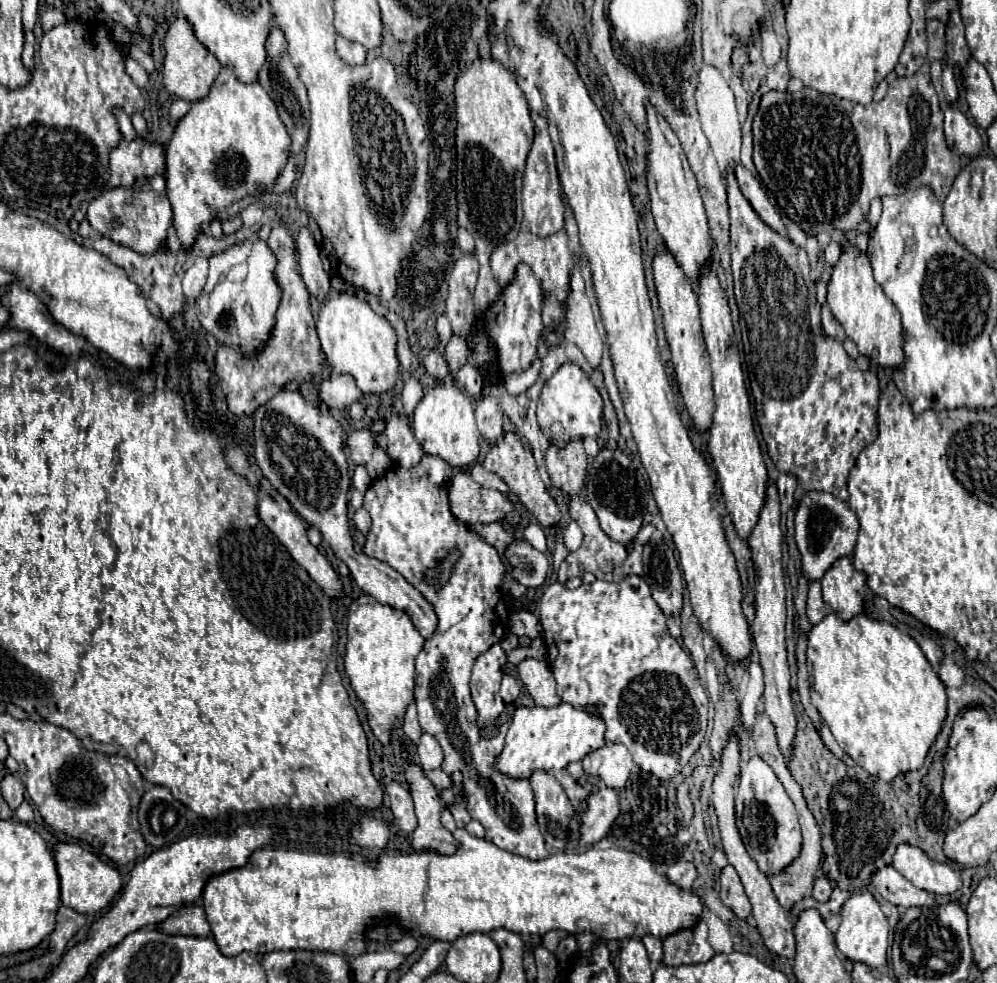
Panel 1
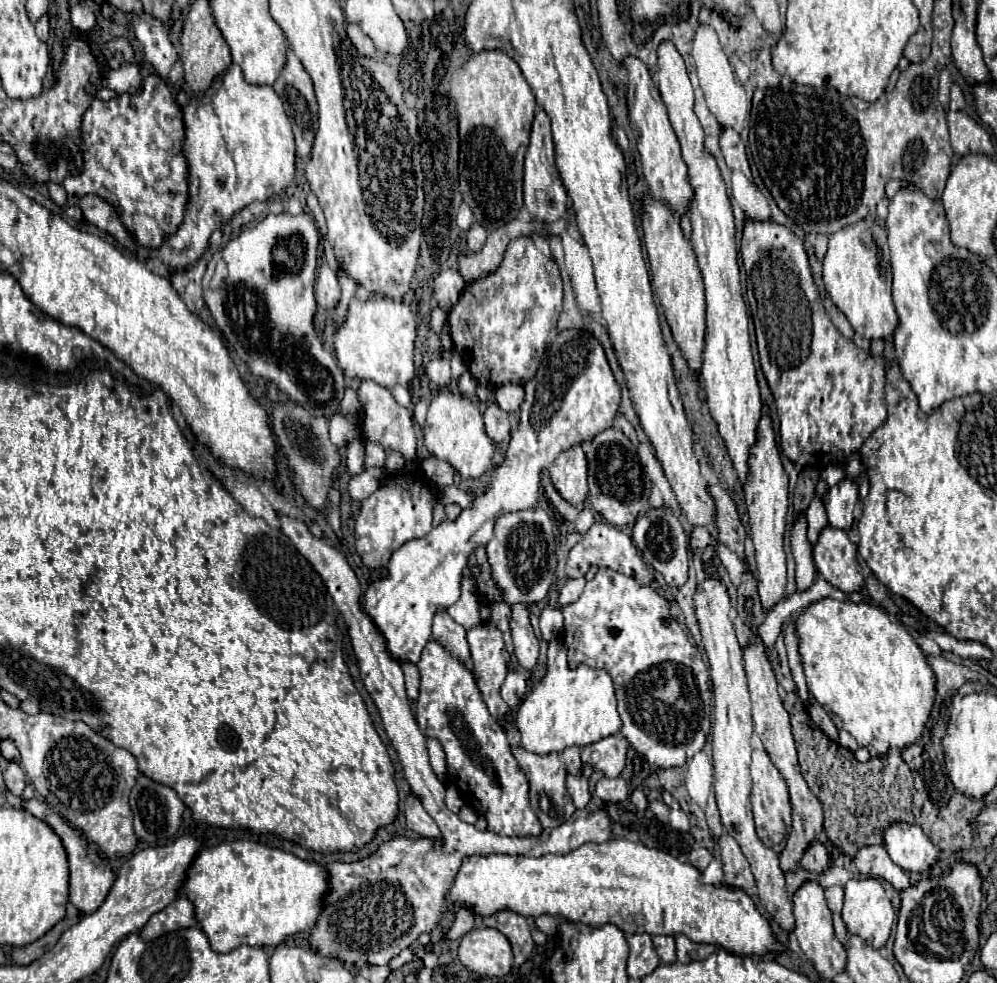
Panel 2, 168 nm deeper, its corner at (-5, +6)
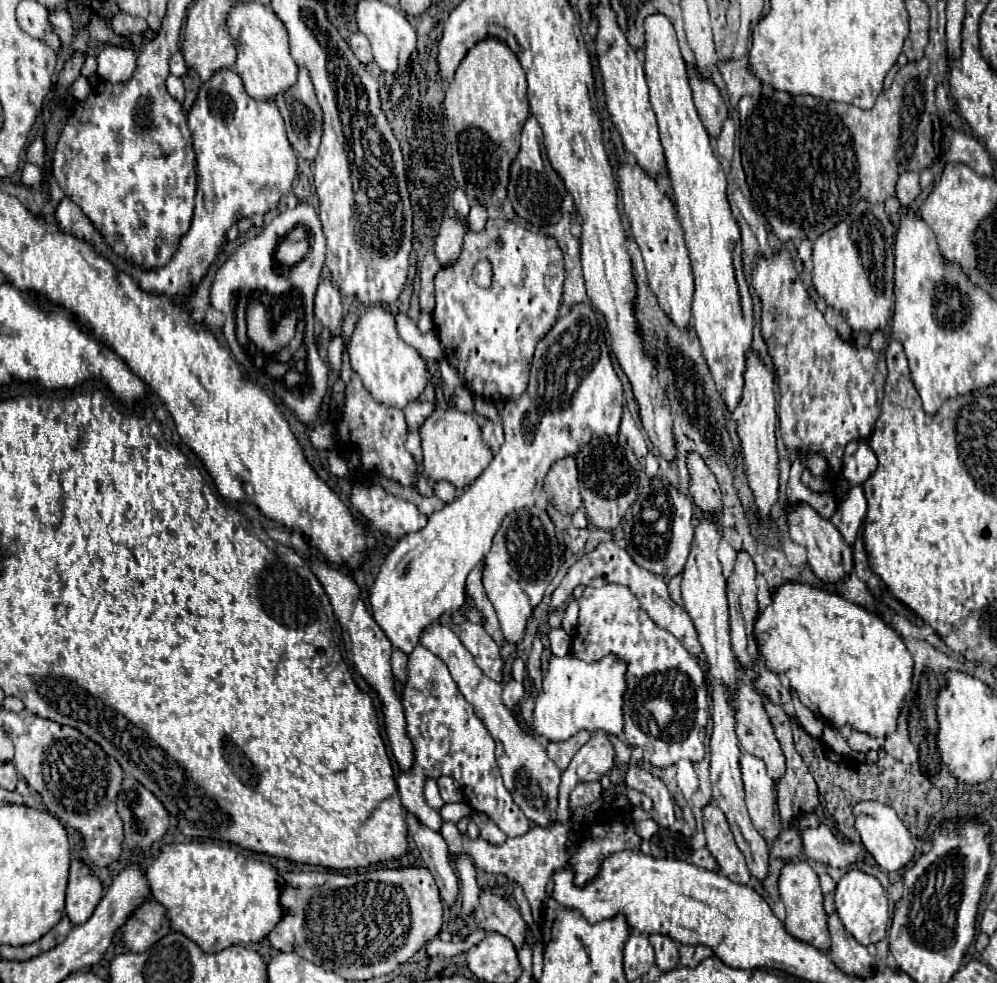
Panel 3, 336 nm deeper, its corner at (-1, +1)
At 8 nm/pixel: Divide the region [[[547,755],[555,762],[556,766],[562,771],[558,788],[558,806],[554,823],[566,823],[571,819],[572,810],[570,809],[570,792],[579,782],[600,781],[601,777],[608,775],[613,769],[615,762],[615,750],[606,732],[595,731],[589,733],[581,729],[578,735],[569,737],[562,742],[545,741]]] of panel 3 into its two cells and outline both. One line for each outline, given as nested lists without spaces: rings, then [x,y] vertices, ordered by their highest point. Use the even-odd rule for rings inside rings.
[[[581,729],[578,735],[569,737],[565,741],[545,741],[544,744],[549,758],[551,758],[556,766],[563,771],[569,766],[569,762],[571,762],[573,755],[579,751],[581,746],[589,741],[589,738],[591,738],[591,733],[585,729]]]
[[[595,731],[591,738],[573,755],[569,766],[561,773],[558,788],[558,806],[554,823],[571,819],[570,792],[579,782],[600,781],[608,775],[615,762],[615,750],[606,732]]]

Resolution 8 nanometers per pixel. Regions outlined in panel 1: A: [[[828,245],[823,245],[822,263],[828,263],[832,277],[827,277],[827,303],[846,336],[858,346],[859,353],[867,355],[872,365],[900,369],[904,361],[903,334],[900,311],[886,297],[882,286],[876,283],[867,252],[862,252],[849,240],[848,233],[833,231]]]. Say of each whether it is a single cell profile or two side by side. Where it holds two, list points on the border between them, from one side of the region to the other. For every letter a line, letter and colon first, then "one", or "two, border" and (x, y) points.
A: two, border (830, 240), (832, 239), (839, 244), (840, 254), (837, 260), (829, 267)

